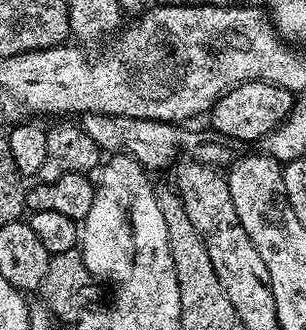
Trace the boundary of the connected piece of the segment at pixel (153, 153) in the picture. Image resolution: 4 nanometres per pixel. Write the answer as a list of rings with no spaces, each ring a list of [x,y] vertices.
[[[90,113],[82,116],[81,126],[85,134],[93,137],[93,141],[99,146],[100,152],[127,154],[138,160],[149,171],[165,168],[168,170],[180,156],[214,167],[228,164],[233,157],[230,149],[227,148],[230,146],[211,129],[195,131],[183,125],[149,121],[145,118],[93,115]]]

